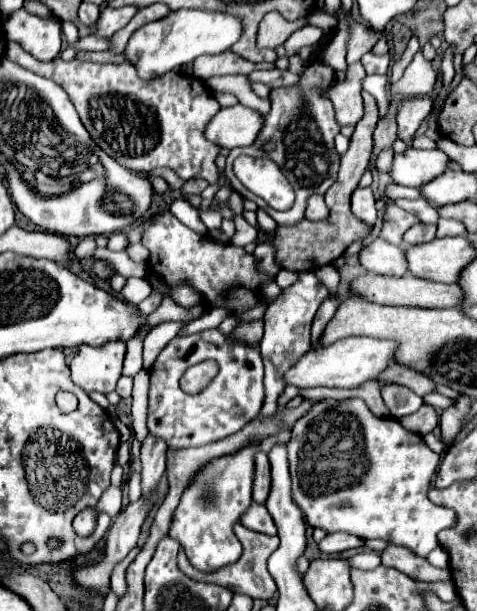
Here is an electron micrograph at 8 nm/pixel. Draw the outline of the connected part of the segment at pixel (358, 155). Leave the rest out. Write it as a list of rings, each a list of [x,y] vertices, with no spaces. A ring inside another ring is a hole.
[[[362,92],[364,98],[364,118],[356,124],[354,134],[350,138],[350,148],[348,152],[342,156],[342,164],[340,164],[340,174],[338,180],[328,188],[326,194],[330,194],[330,218],[322,220],[322,222],[312,222],[312,220],[300,220],[294,226],[280,226],[276,230],[276,238],[274,238],[274,246],[276,246],[276,258],[280,262],[282,268],[286,270],[316,270],[320,266],[332,264],[334,260],[338,260],[344,250],[360,238],[366,238],[370,234],[370,228],[360,222],[358,218],[354,218],[354,214],[350,212],[350,194],[356,190],[368,162],[370,162],[370,154],[372,154],[372,132],[376,128],[378,122],[378,106],[376,106],[376,98],[368,92]]]

